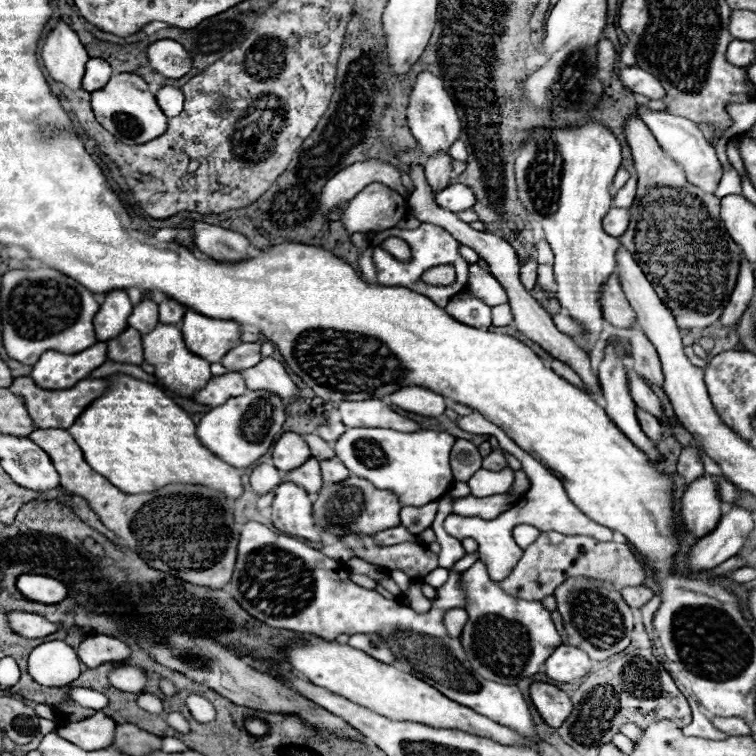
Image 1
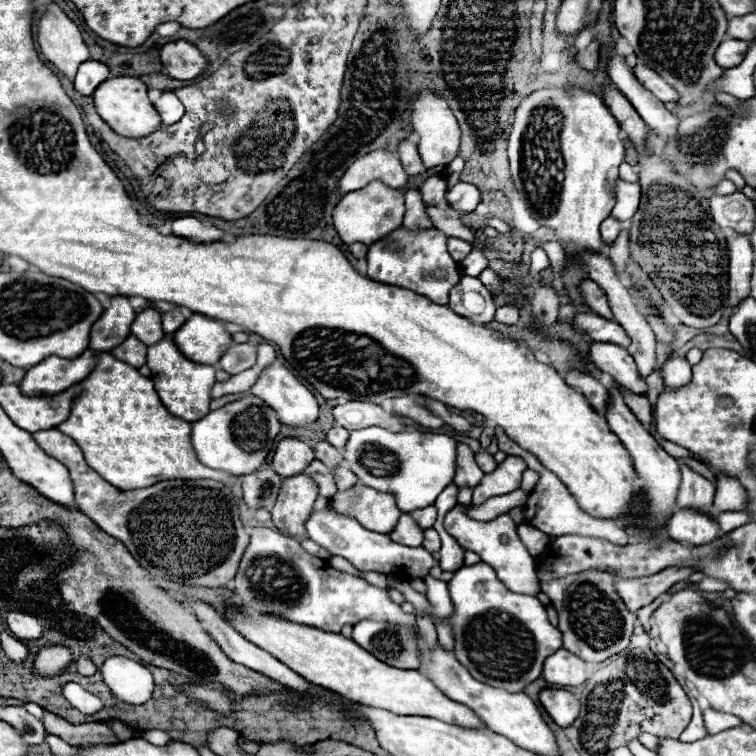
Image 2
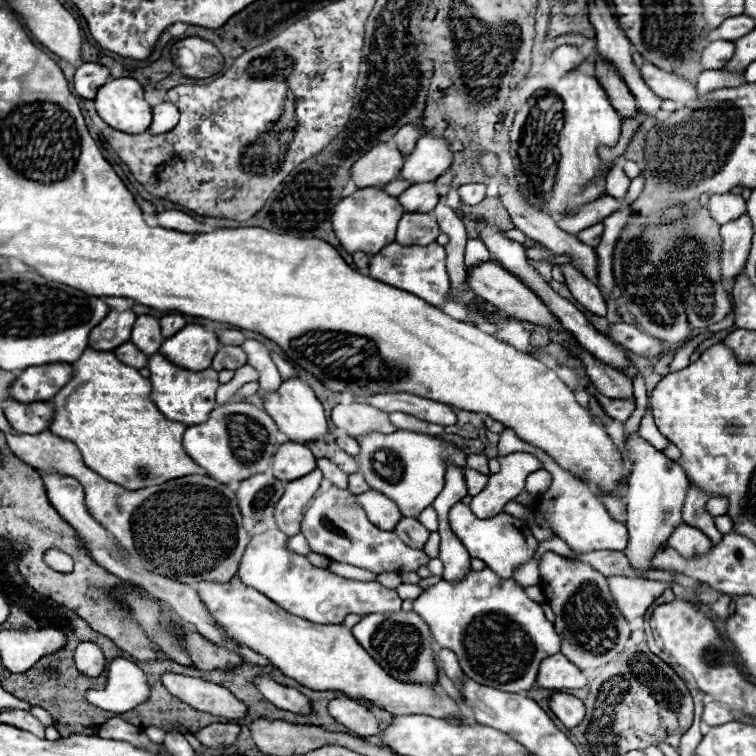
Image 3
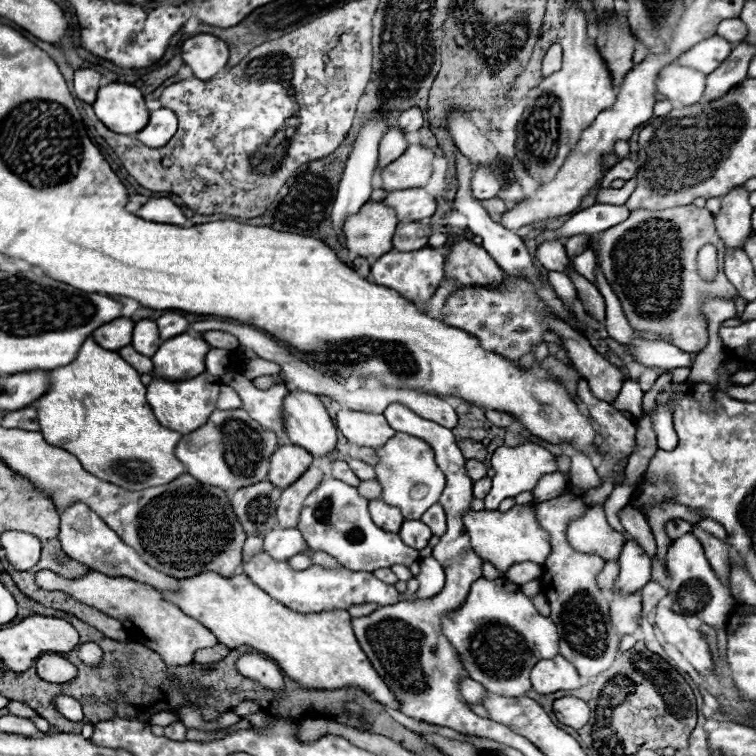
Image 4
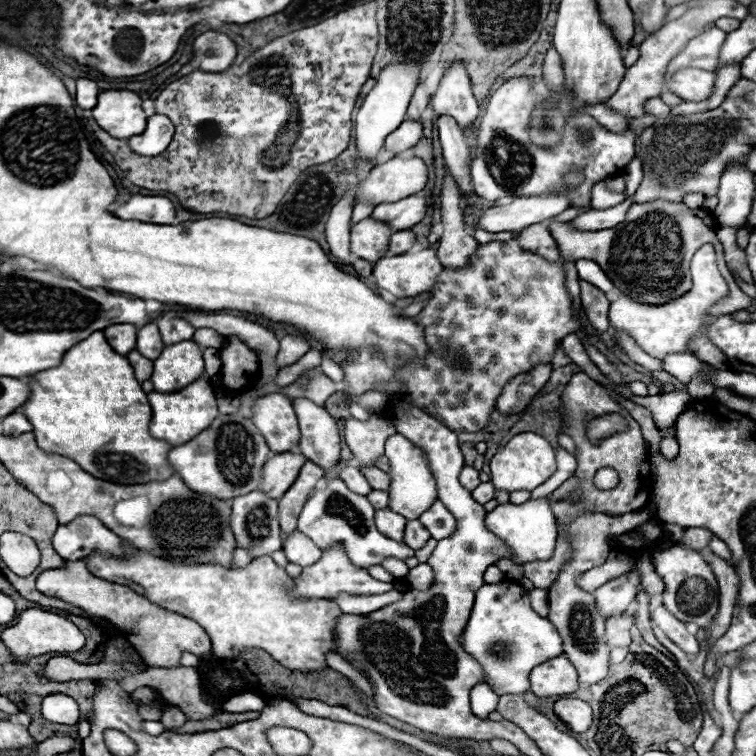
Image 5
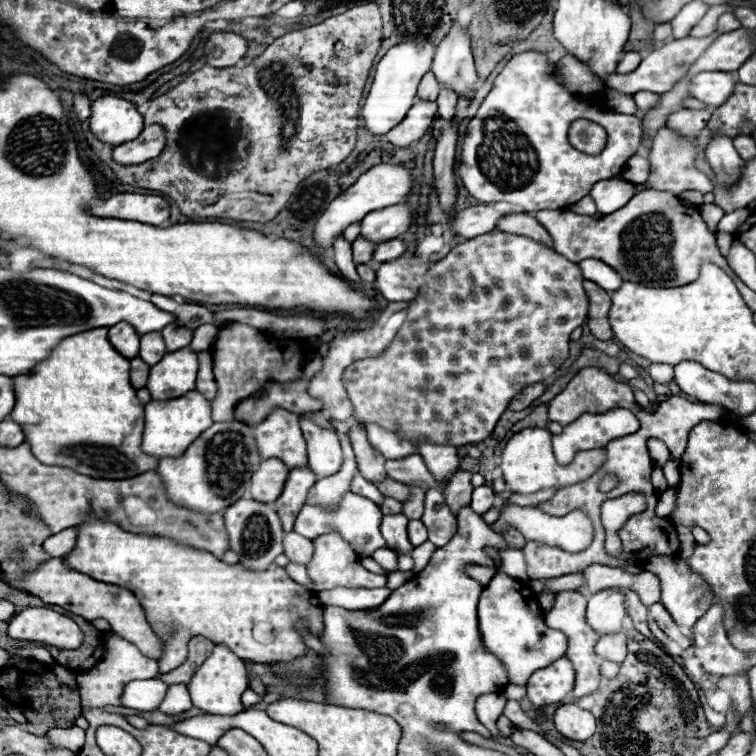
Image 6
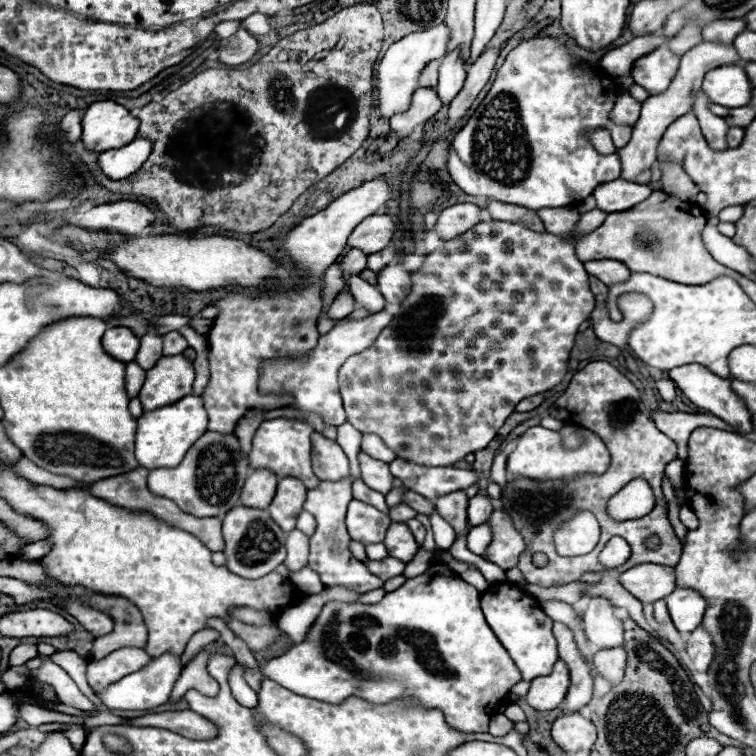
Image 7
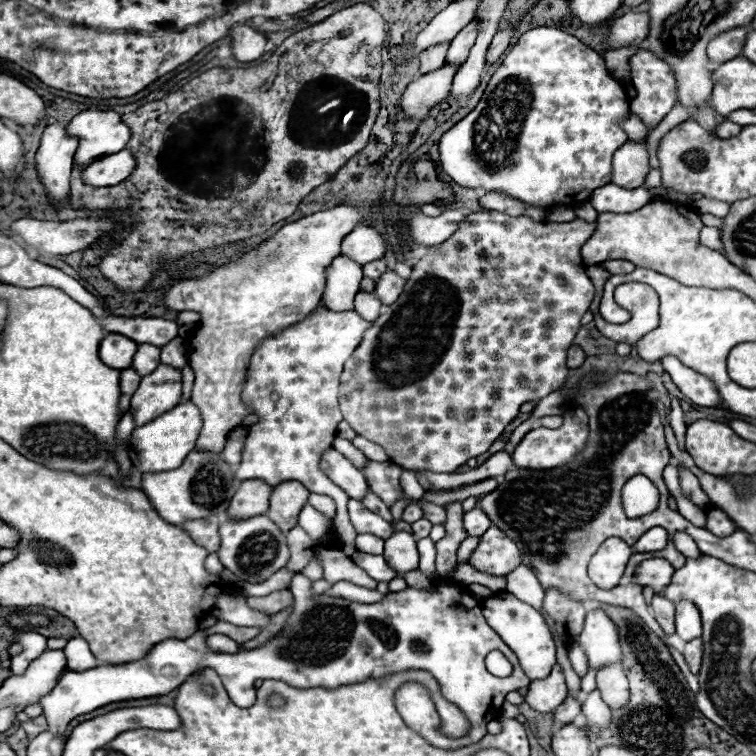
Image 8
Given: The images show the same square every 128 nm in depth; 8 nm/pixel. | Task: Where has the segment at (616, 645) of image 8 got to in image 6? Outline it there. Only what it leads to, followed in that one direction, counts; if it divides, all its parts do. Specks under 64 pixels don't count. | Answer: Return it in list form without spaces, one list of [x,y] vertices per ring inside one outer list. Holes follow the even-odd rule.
[[[604,588],[592,594],[592,598],[588,600],[588,612],[586,612],[588,624],[602,636],[620,630],[622,618],[626,616],[624,602],[626,602],[626,596],[622,594],[620,588]]]

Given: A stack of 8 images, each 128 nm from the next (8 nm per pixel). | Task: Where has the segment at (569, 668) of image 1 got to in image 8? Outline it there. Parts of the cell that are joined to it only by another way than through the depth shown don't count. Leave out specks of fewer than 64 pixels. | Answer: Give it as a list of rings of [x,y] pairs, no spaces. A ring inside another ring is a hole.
[[[556,664],[548,678],[530,682],[526,702],[536,712],[554,712],[564,702],[566,694],[568,694],[568,690],[566,690],[562,668]]]

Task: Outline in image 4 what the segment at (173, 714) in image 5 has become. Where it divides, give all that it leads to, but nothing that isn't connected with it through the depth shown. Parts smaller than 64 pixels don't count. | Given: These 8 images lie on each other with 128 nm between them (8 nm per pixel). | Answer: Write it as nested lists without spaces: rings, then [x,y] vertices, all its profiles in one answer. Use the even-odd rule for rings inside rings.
[[[176,722],[176,724],[170,724],[164,728],[164,736],[174,740],[174,742],[184,742],[186,740],[186,728],[182,722]]]

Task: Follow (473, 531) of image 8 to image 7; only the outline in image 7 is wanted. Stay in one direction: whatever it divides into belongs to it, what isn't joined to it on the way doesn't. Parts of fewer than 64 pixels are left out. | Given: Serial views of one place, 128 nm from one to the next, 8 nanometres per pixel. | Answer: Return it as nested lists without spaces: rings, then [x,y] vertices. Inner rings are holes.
[[[476,494],[474,498],[470,498],[470,506],[468,506],[468,522],[472,522],[472,526],[484,524],[490,520],[490,514],[494,510],[494,500],[484,496],[484,494]]]

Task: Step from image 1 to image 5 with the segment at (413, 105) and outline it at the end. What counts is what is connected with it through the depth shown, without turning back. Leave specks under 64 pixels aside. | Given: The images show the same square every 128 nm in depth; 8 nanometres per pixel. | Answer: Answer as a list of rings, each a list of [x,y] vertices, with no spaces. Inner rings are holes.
[[[394,156],[384,164],[376,164],[368,178],[362,180],[356,188],[356,202],[364,202],[364,200],[372,200],[374,204],[380,202],[396,202],[400,198],[408,198],[416,192],[420,192],[428,182],[428,166],[422,158],[402,158],[402,156]]]

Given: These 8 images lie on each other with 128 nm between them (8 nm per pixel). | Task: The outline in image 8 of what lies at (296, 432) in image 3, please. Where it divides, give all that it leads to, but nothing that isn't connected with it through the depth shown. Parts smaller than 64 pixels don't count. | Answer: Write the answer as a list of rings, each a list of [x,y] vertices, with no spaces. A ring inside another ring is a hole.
[[[332,446],[328,450],[324,450],[322,460],[320,460],[320,470],[354,500],[362,500],[364,494],[368,492],[364,474],[358,468],[354,468],[354,464],[350,460],[346,460]]]

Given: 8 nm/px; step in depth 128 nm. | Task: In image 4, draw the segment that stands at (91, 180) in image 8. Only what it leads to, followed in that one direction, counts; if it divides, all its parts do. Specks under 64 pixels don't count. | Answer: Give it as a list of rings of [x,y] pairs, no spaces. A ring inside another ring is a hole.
[[[160,108],[150,112],[150,122],[146,124],[144,130],[136,134],[136,138],[146,146],[156,148],[156,146],[164,146],[164,142],[168,142],[176,134],[176,128],[178,128],[176,114],[168,108]]]

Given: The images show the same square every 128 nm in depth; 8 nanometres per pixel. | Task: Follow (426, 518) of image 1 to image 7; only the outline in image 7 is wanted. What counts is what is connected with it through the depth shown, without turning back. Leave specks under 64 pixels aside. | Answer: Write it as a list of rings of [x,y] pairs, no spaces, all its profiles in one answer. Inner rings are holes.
[[[434,510],[430,514],[430,528],[434,532],[434,540],[436,540],[436,546],[442,548],[442,550],[448,550],[456,538],[456,532],[454,528]]]

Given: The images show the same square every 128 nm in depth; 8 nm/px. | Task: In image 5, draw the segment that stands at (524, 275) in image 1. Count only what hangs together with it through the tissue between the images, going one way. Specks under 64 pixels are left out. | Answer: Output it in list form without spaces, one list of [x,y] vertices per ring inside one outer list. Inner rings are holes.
[[[576,260],[576,268],[578,268],[580,280],[586,280],[586,282],[594,284],[602,292],[608,292],[608,290],[614,288],[614,284],[608,280],[608,276],[602,272],[602,268],[596,262],[592,262],[592,260]]]

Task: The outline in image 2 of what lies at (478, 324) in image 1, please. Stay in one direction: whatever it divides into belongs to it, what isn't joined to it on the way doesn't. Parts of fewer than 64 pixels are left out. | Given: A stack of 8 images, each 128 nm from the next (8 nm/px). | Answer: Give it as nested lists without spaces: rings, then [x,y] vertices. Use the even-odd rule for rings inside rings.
[[[464,276],[458,286],[450,292],[450,304],[456,314],[470,318],[478,324],[486,324],[494,320],[496,304],[488,292],[488,288],[472,276]]]

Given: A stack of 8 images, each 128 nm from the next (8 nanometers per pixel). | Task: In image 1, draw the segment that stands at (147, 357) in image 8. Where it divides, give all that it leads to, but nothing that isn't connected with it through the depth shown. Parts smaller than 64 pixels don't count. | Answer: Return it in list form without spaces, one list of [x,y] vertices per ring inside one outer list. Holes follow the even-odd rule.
[[[142,298],[142,302],[134,304],[132,314],[128,316],[128,326],[136,328],[140,334],[152,330],[158,324],[158,304],[150,298]]]

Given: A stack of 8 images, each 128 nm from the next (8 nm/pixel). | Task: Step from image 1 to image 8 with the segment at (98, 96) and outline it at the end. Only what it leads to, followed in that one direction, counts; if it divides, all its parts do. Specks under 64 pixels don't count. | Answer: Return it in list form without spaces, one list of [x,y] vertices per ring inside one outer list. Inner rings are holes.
[[[84,110],[68,122],[68,132],[78,136],[74,160],[82,166],[126,148],[130,128],[112,110]]]

